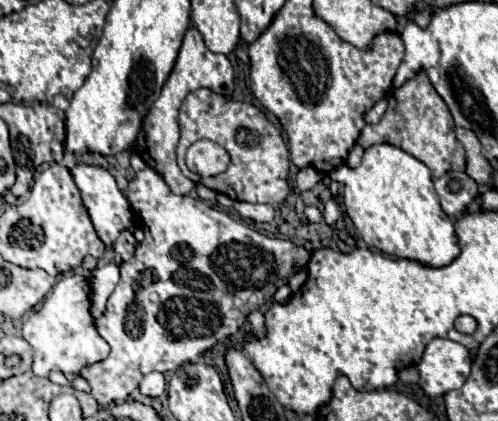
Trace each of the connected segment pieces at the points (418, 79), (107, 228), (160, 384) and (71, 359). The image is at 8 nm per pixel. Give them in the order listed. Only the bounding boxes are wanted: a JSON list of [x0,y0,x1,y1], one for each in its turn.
[[357,72,467,178],[71,166,133,248],[139,372,165,398],[23,276,109,376]]

